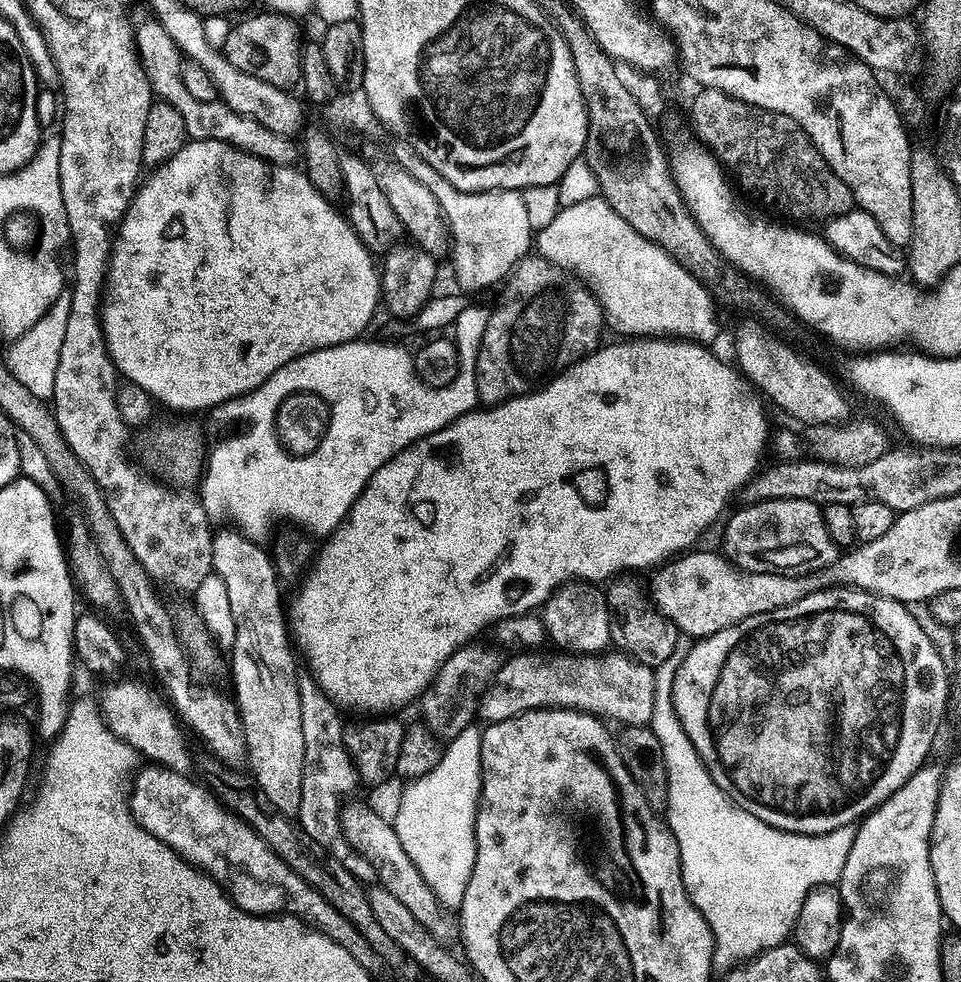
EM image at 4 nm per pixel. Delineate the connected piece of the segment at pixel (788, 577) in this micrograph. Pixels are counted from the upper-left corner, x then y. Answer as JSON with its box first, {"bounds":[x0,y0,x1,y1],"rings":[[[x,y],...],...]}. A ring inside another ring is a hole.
{"bounds":[650,550,800,638],"rings":[[[692,550],[679,558],[669,559],[659,569],[656,589],[650,592],[651,599],[660,614],[675,624],[683,635],[693,638],[712,635],[724,627],[739,625],[747,616],[760,616],[763,612],[771,614],[800,599],[799,575],[771,570],[749,572],[721,556],[719,551]]]}

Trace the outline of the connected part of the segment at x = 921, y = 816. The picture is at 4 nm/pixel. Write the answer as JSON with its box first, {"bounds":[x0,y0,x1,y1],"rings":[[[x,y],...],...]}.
{"bounds":[845,763,944,878],"rings":[[[932,763],[921,765],[903,786],[892,792],[890,799],[881,805],[880,811],[863,817],[856,829],[851,852],[847,856],[845,875],[858,874],[864,878],[880,868],[908,870],[912,867],[912,861],[920,860],[920,856],[924,856],[924,864],[930,864],[929,838],[933,819],[936,816],[937,798],[944,773],[942,766],[940,768]]]}

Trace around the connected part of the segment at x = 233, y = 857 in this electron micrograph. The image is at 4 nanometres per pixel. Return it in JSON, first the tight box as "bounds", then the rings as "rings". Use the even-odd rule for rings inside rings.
{"bounds":[130,762,305,916],"rings":[[[148,762],[145,765],[132,784],[132,792],[130,788],[130,811],[132,817],[141,826],[157,836],[159,840],[175,848],[184,859],[192,861],[197,868],[207,872],[212,879],[217,880],[243,912],[280,914],[290,909],[293,916],[305,915],[304,908],[300,904],[288,908],[292,904],[291,898],[284,896],[284,872],[289,871],[288,863],[276,855],[276,851],[272,849],[267,839],[258,835],[252,829],[251,824],[241,819],[236,812],[225,807],[217,797],[216,801],[202,785],[195,784],[191,780],[193,778],[191,775],[175,772],[155,762]]]}

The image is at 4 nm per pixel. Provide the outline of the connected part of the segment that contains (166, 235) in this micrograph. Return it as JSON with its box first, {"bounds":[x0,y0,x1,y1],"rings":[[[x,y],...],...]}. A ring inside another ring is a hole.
{"bounds":[102,162,382,394],"rings":[[[175,162],[159,165],[159,167],[153,171],[156,173],[154,173],[148,181],[145,179],[143,183],[139,185],[136,195],[132,197],[132,205],[128,207],[128,211],[124,213],[124,219],[120,222],[118,231],[114,236],[114,245],[111,249],[111,265],[108,267],[106,299],[102,304],[102,321],[106,347],[112,356],[112,361],[114,361],[116,365],[119,375],[123,377],[125,381],[138,383],[138,385],[142,386],[147,392],[148,380],[188,380],[188,388],[192,388],[192,386],[194,386],[194,388],[244,388],[249,394],[252,394],[256,392],[256,388],[262,387],[279,368],[286,367],[291,360],[296,360],[299,356],[304,355],[304,357],[307,357],[320,348],[332,348],[336,344],[349,343],[363,333],[360,331],[371,322],[372,315],[376,312],[376,303],[380,304],[382,300],[381,269],[378,267],[378,264],[372,261],[372,256],[368,253],[367,246],[360,241],[359,234],[348,225],[347,218],[344,217],[334,205],[328,204],[327,198],[316,189],[319,187],[317,187],[307,171],[299,168],[299,172],[295,166],[289,166],[286,171],[284,171],[284,180],[278,180],[278,162],[270,162],[268,180],[260,180],[260,196],[252,196],[252,204],[212,204],[212,194],[204,194],[206,186],[198,186],[189,192],[186,190],[186,186],[180,182],[178,176],[179,169],[179,166],[176,165]]]}

